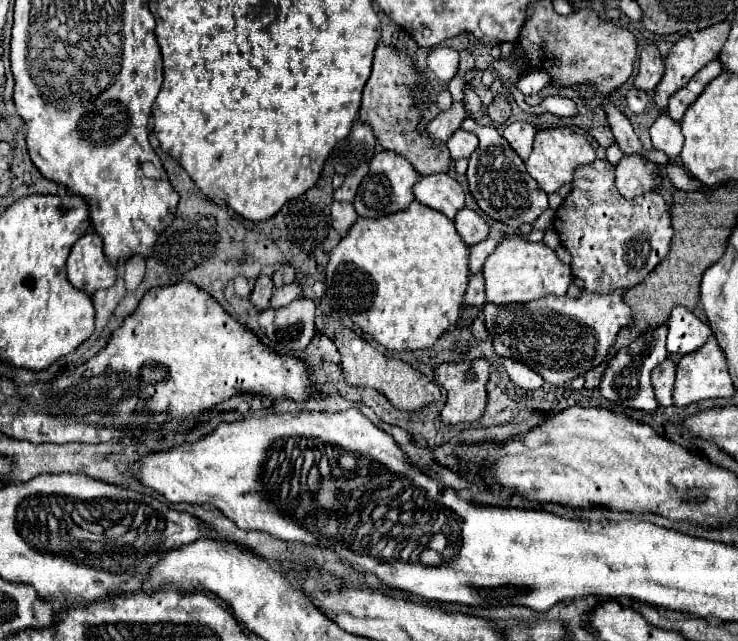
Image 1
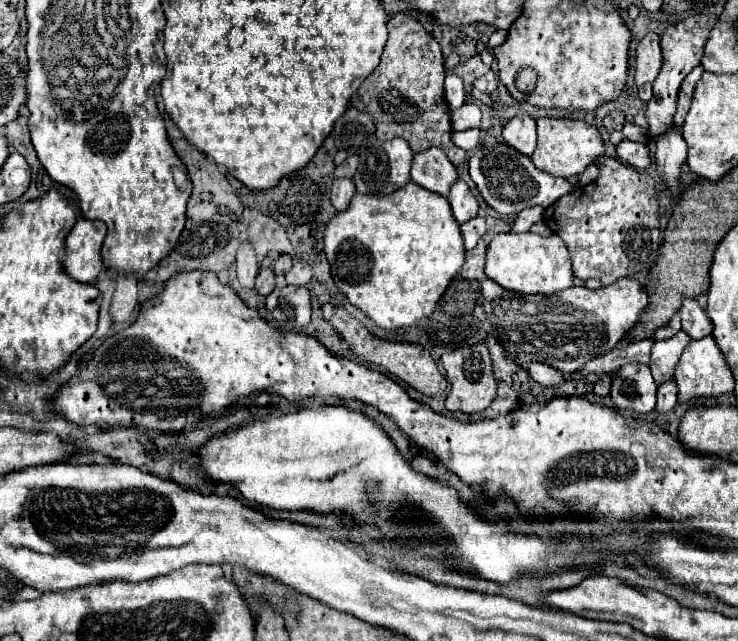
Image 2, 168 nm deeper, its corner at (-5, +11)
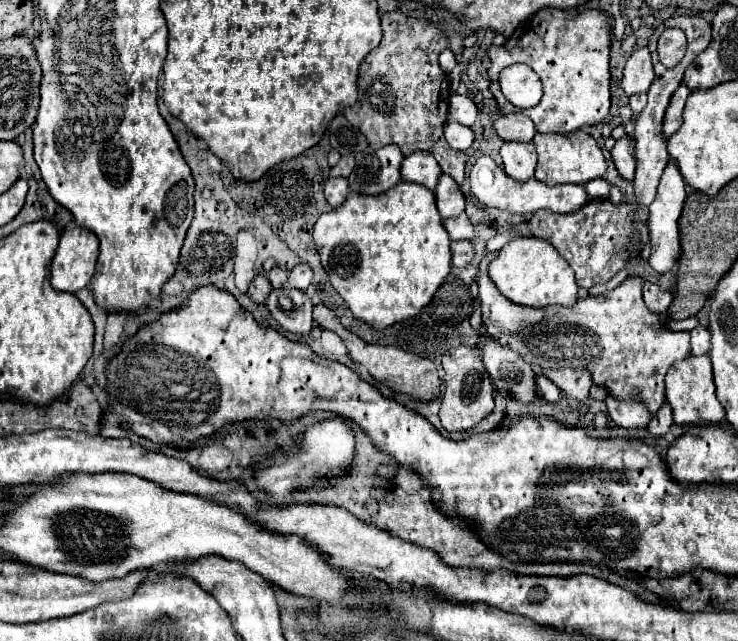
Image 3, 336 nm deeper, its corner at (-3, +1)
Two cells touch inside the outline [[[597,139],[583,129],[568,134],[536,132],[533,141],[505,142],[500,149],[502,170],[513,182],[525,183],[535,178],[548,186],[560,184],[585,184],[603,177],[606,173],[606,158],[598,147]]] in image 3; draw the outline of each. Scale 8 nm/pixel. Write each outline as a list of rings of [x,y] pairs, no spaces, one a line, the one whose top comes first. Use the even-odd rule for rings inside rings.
[[[583,129],[568,134],[536,132],[531,143],[538,154],[534,178],[545,185],[585,184],[606,173],[607,161],[598,147],[597,139]]]
[[[505,142],[500,149],[502,170],[513,182],[525,183],[534,178],[538,154],[531,142]]]

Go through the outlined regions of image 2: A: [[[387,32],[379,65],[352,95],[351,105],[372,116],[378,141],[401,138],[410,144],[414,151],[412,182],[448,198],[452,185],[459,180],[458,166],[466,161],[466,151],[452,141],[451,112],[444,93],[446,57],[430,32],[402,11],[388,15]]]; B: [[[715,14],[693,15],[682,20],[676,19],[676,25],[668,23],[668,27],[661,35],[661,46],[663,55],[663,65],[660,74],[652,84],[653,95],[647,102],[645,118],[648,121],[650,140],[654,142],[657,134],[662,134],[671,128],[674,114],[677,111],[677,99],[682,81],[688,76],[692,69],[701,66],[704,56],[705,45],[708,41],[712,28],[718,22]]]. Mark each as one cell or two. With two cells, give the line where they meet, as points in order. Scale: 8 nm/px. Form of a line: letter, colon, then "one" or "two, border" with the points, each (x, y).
A: two, border (414, 154), (430, 147), (436, 147), (457, 168)
B: one

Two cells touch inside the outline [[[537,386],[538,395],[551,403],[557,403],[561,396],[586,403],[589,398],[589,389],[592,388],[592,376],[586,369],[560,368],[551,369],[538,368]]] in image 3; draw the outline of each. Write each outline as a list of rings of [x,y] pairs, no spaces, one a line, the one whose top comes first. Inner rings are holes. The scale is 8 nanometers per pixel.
[[[546,367],[538,368],[538,373],[543,377],[547,377],[559,387],[561,394],[571,402],[574,399],[586,403],[589,398],[589,389],[592,388],[592,376],[586,369],[579,368],[560,368],[551,369]]]
[[[537,374],[537,386],[538,386],[538,395],[543,397],[544,400],[551,403],[557,403],[561,399],[561,391],[559,387],[554,385],[554,382],[543,377],[541,374]]]

